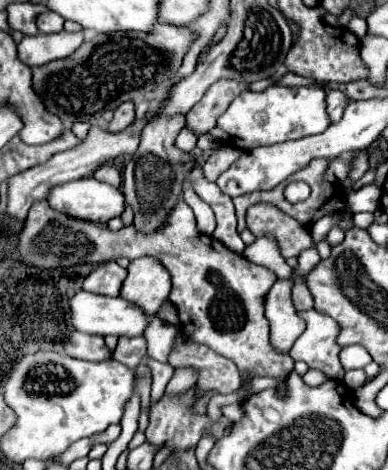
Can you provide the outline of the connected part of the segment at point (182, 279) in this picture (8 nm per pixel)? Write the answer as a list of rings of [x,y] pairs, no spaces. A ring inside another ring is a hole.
[[[47,199],[35,201],[19,233],[17,261],[39,269],[61,269],[79,263],[107,263],[119,257],[135,259],[153,255],[169,267],[173,289],[169,301],[179,311],[179,327],[189,341],[203,343],[223,357],[231,359],[241,375],[283,377],[293,371],[289,353],[277,353],[269,341],[269,321],[263,315],[263,303],[275,273],[253,265],[243,255],[233,253],[217,239],[197,231],[195,215],[185,201],[179,201],[169,215],[169,225],[153,235],[141,235],[135,227],[111,231],[105,225],[73,219],[49,207]]]

